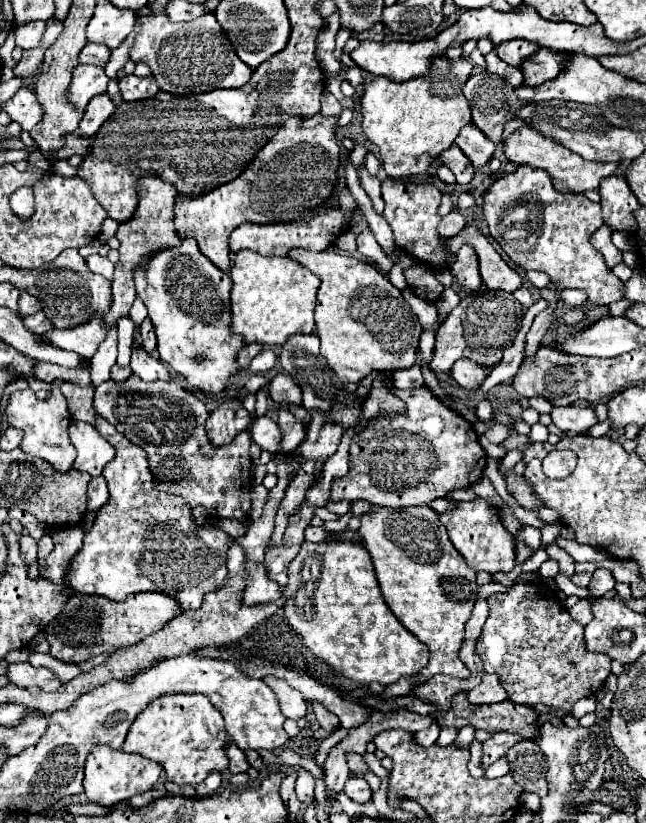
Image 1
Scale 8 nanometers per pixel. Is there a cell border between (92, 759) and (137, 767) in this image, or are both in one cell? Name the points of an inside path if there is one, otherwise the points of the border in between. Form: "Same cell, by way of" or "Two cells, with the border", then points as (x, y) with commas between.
Same cell, by way of (97, 775), (137, 762)

